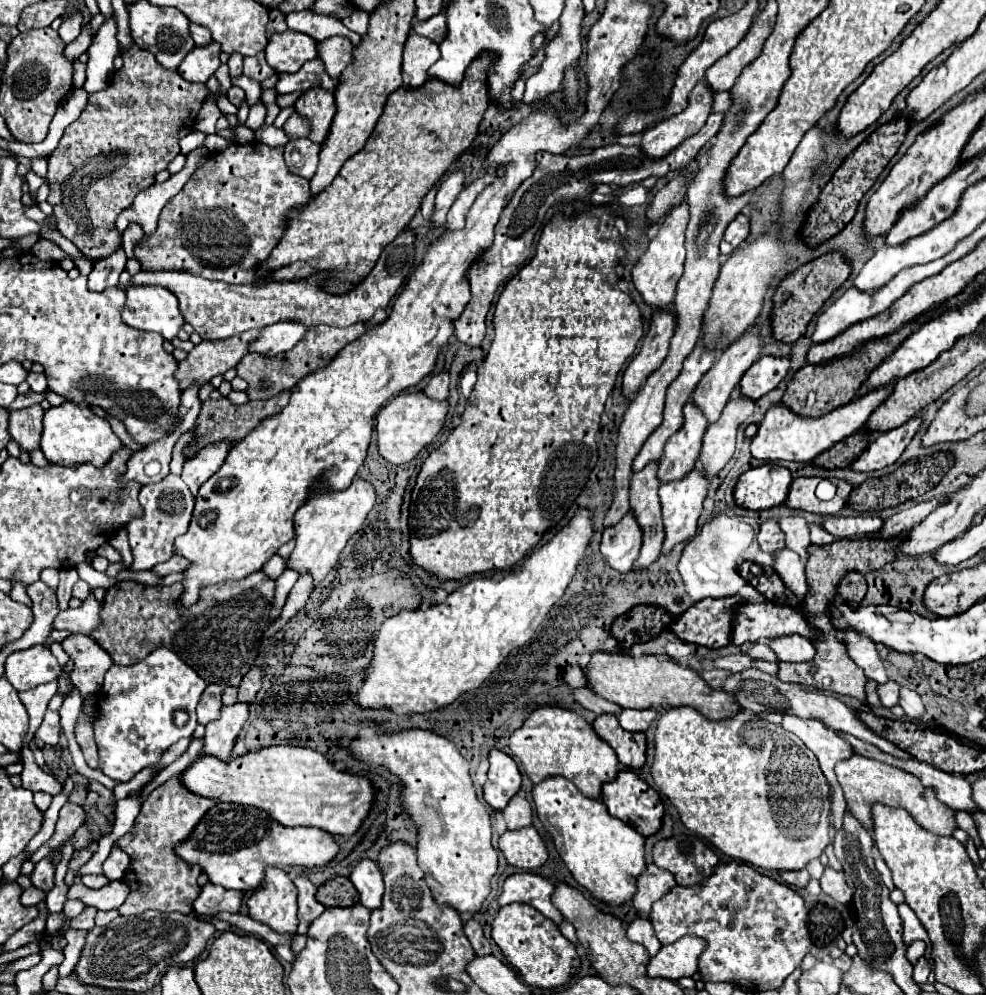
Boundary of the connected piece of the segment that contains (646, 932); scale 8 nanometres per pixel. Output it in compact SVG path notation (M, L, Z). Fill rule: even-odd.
M636 919L636 921L632 921L632 923L628 925L626 931L628 931L628 939L634 941L634 943L644 945L650 955L656 955L658 949L662 947L660 941L656 939L656 933L654 933L654 929L652 929L650 919Z

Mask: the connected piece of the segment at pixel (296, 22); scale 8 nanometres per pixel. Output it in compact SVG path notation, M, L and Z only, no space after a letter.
M304 9L298 13L288 13L286 25L288 25L288 29L310 35L316 41L324 41L324 39L334 37L334 35L344 35L352 41L352 45L358 45L362 39L354 31L348 31L340 19L336 19L332 15L316 15L310 9Z

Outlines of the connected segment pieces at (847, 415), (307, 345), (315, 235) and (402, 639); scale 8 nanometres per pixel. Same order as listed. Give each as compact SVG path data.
M892 383L886 387L878 387L866 395L860 395L856 399L852 399L852 403L846 403L822 417L802 417L796 415L790 407L786 407L784 403L774 403L764 419L758 425L758 433L752 439L752 455L756 459L764 459L764 461L812 461L814 457L818 457L822 451L830 449L834 443L838 443L840 439L850 437L852 433L860 431L868 417L872 415L872 411L892 393Z
M356 323L346 329L336 329L336 327L328 327L328 325L310 327L308 333L298 341L298 345L286 353L280 353L274 357L248 353L246 357L242 357L242 361L236 365L238 377L248 381L246 391L248 391L250 399L270 399L272 395L278 395L280 391L292 389L306 375L310 375L318 369L324 369L348 343L352 343L354 339L360 339L360 335L364 335L364 329L368 329L368 323Z
M496 53L478 55L470 63L464 81L458 87L432 77L418 89L396 89L388 97L384 113L378 119L366 145L344 163L334 183L320 195L312 197L304 211L290 213L290 225L270 257L260 263L258 277L274 271L278 281L292 281L312 275L314 271L334 271L326 283L330 293L344 293L360 279L364 279L368 271L372 271L382 249L410 223L414 213L420 209L424 195L440 181L442 175L446 175L458 155L474 141L478 125L488 109L488 71L496 59Z
M578 507L574 517L562 529L554 531L548 543L534 549L520 567L496 573L490 579L476 577L452 591L440 605L424 605L412 611L402 609L398 615L386 619L374 639L374 657L368 667L366 683L358 691L358 705L372 709L390 707L396 713L424 713L450 705L458 695L480 687L512 649L518 649L532 639L554 603L564 595L592 541L592 519L594 515L590 509Z

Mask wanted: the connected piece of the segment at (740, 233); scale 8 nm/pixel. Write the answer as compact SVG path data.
M740 213L740 215L728 225L728 229L726 229L726 233L724 233L724 239L722 239L722 243L720 243L720 253L722 253L722 255L730 255L730 253L748 237L748 233L750 233L750 221L748 221L746 215Z

